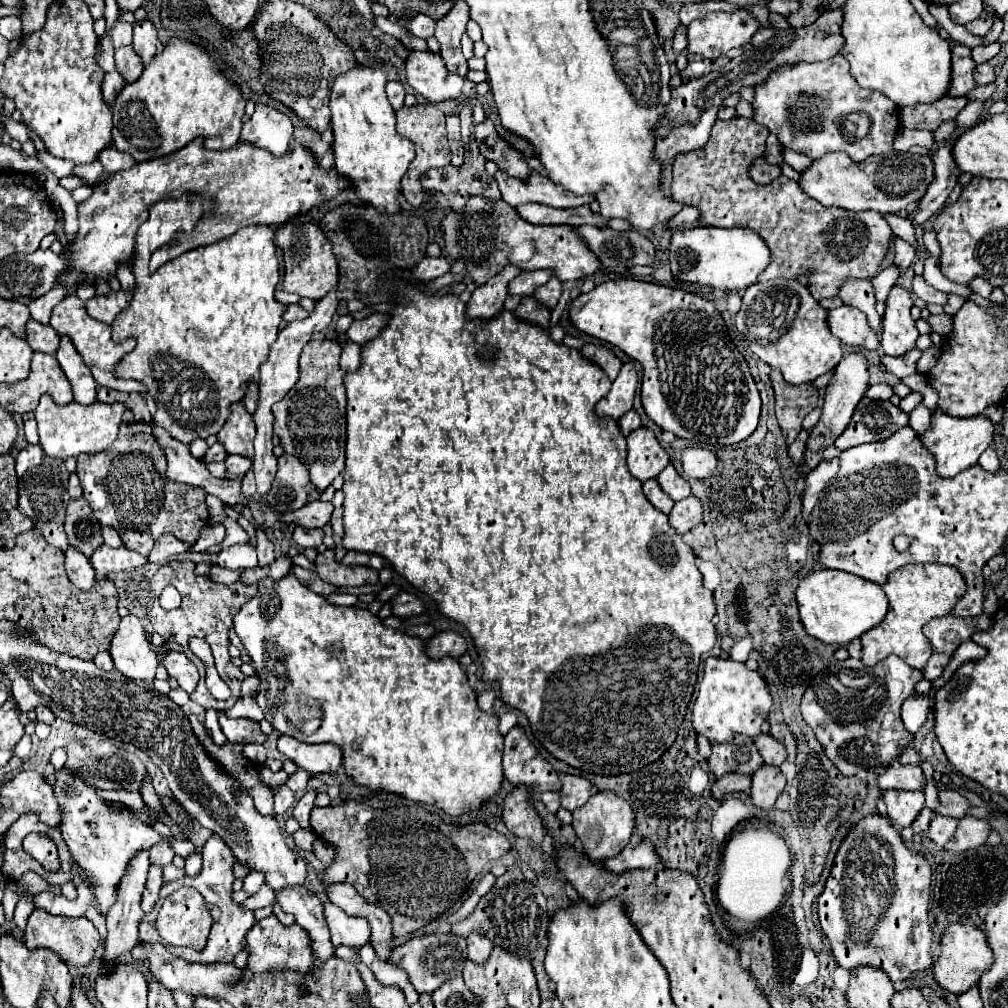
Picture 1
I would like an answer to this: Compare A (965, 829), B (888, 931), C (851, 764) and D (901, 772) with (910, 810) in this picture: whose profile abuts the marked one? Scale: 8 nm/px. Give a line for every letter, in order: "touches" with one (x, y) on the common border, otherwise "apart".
A: apart
B: touches (889, 819)
C: apart
D: touches (903, 790)

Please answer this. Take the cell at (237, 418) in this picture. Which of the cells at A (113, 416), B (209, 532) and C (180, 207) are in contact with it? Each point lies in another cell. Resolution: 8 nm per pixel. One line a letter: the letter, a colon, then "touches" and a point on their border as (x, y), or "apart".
A: apart
B: apart
C: touches (228, 415)

